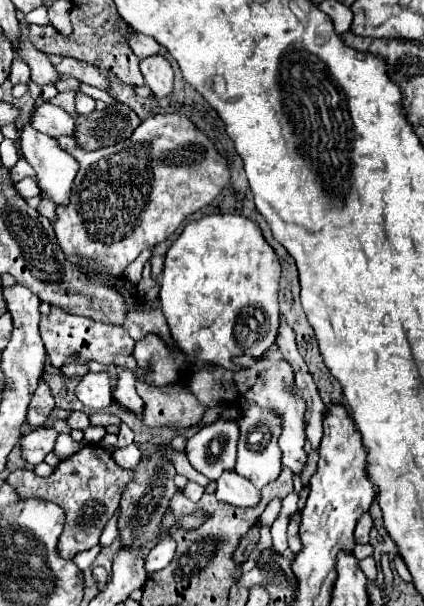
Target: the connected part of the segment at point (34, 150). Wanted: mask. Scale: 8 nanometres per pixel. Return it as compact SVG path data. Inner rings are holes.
M31 121L21 127L21 151L35 169L41 189L57 203L67 205L71 183L77 173L77 161L65 153L55 139L35 131Z

